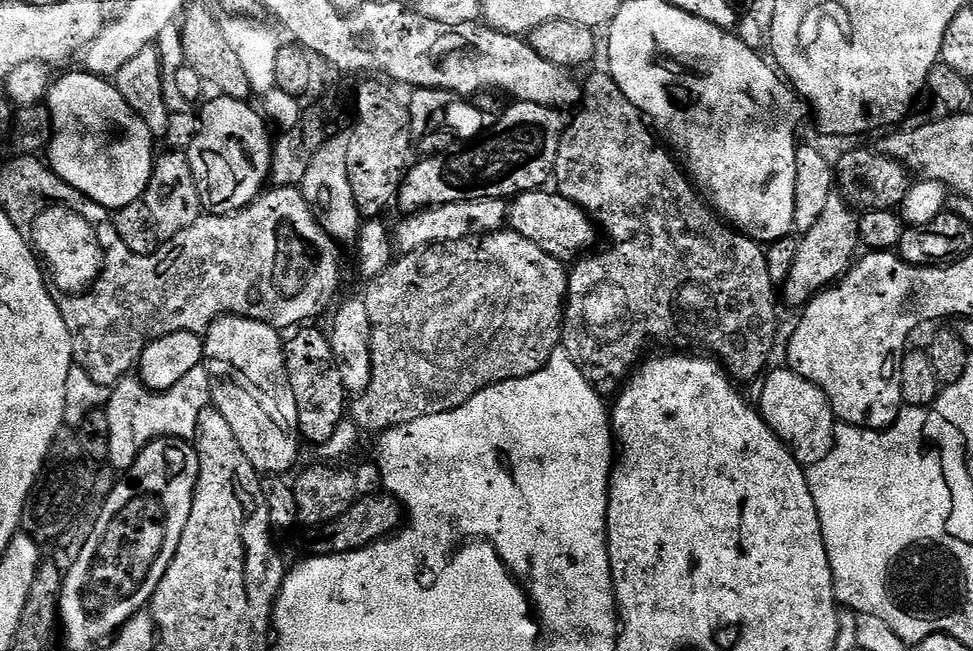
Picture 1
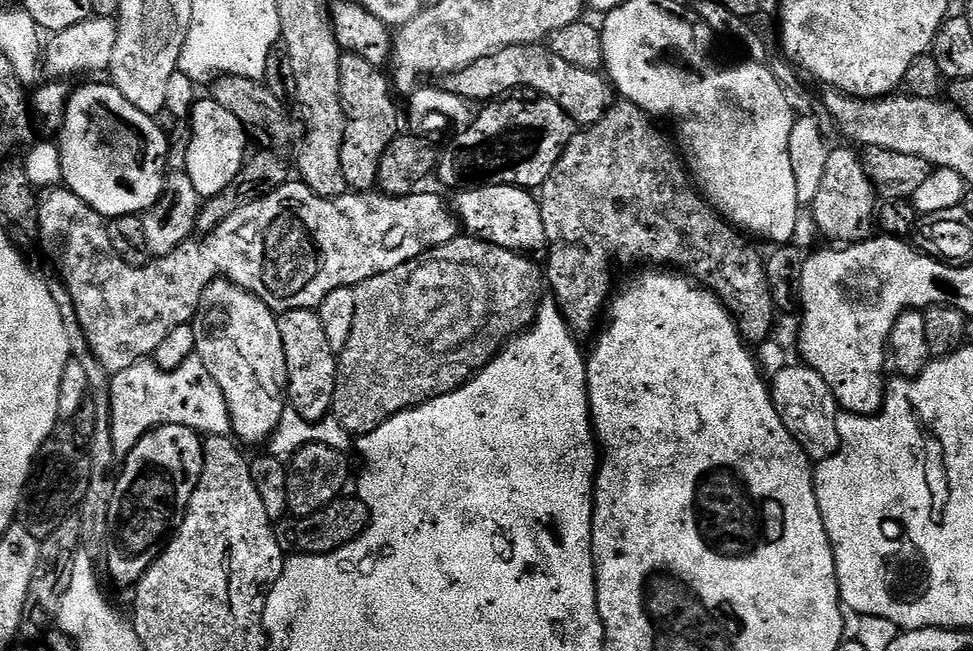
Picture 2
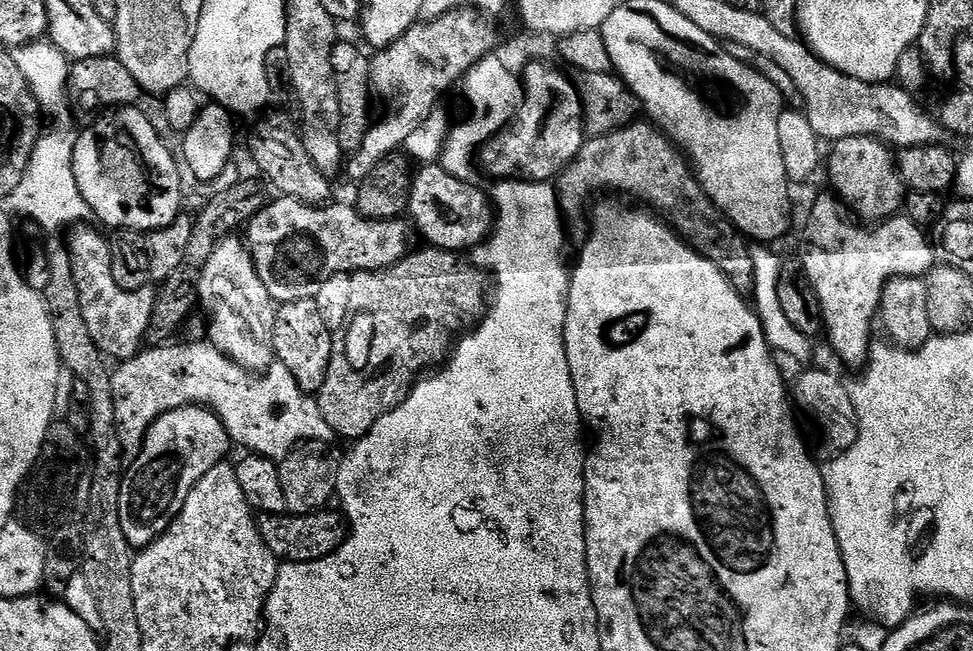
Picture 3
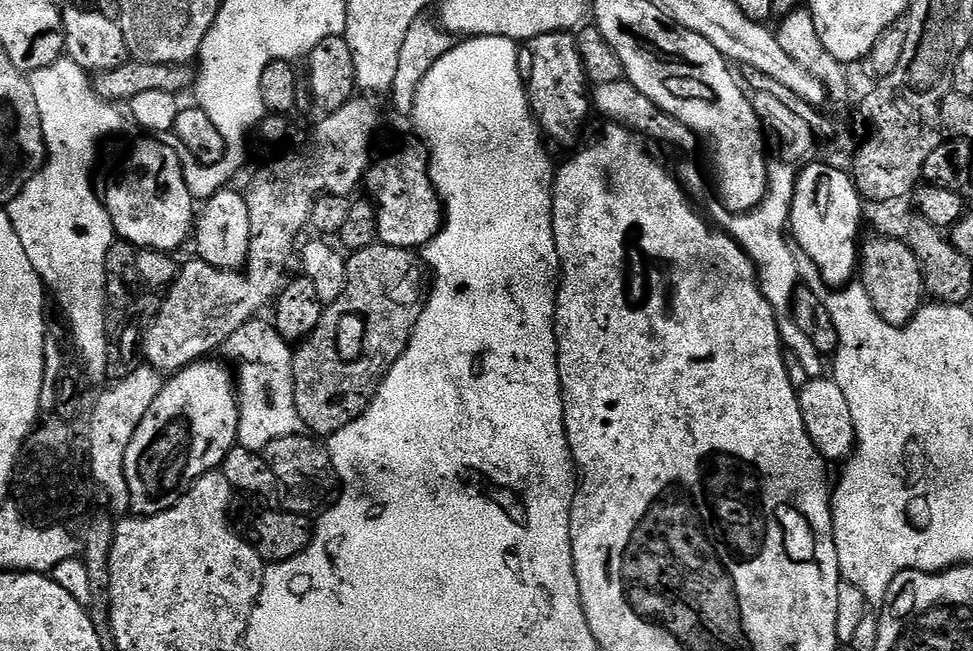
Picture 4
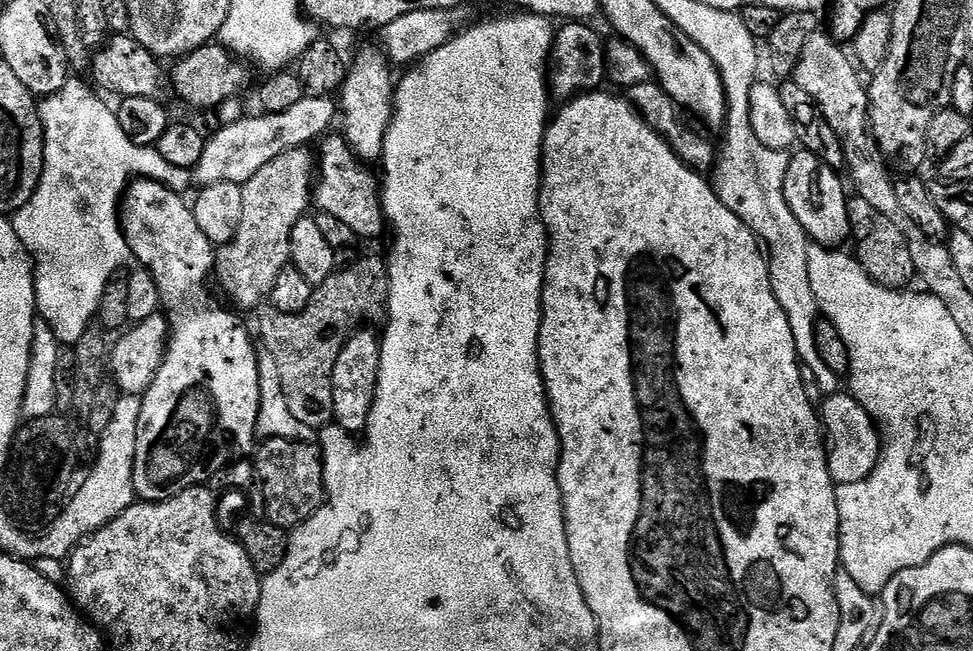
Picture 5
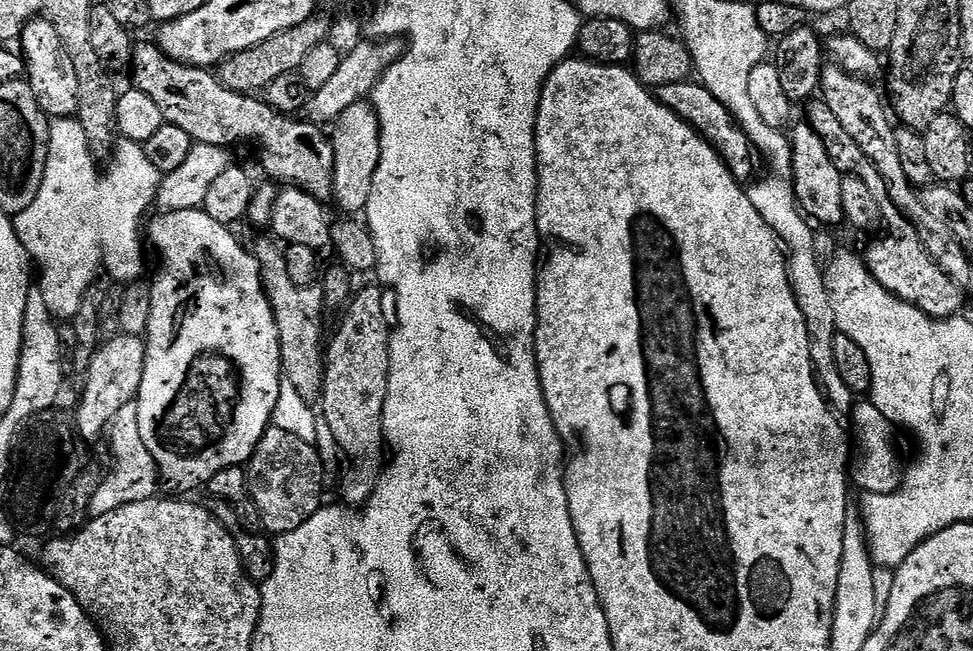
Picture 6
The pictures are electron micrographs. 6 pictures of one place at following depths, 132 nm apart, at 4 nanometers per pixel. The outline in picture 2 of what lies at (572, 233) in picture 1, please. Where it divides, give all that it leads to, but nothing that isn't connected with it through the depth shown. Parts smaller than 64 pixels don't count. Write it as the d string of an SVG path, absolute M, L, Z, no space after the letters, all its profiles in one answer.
M482 186L466 188L455 193L454 215L463 231L486 244L493 244L511 252L536 254L548 244L548 235L542 222L539 199L529 189L518 186Z

